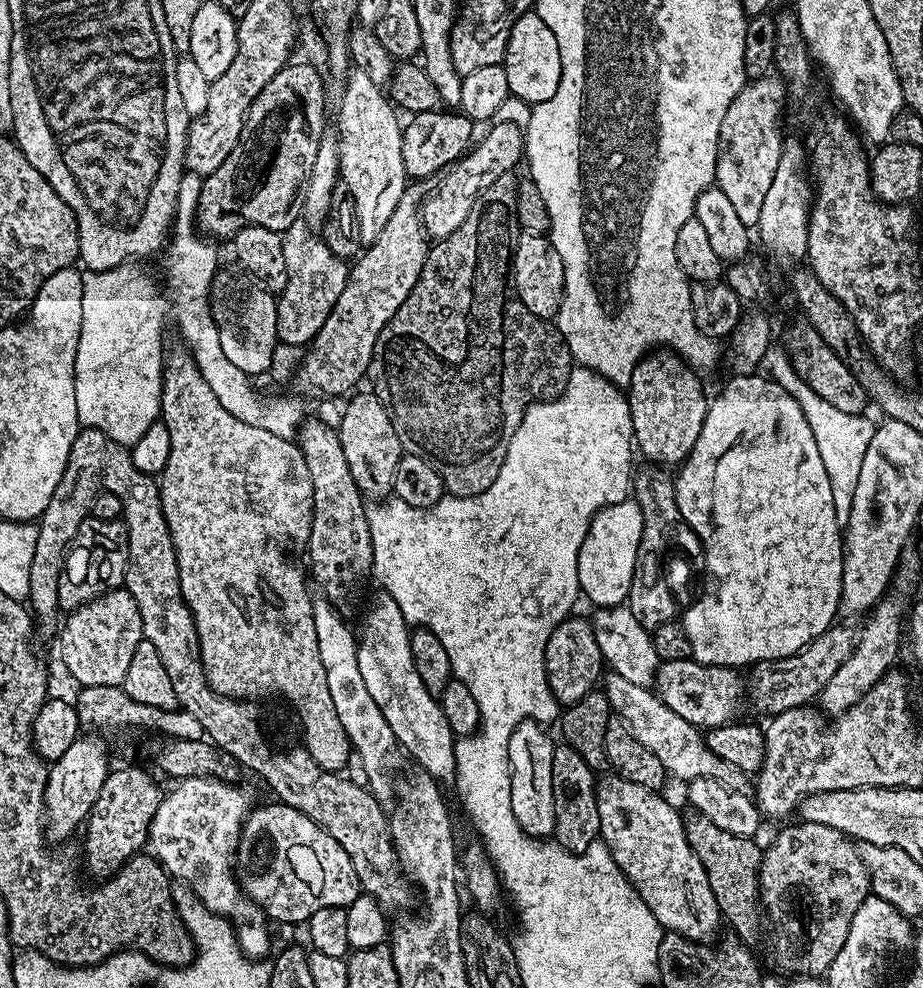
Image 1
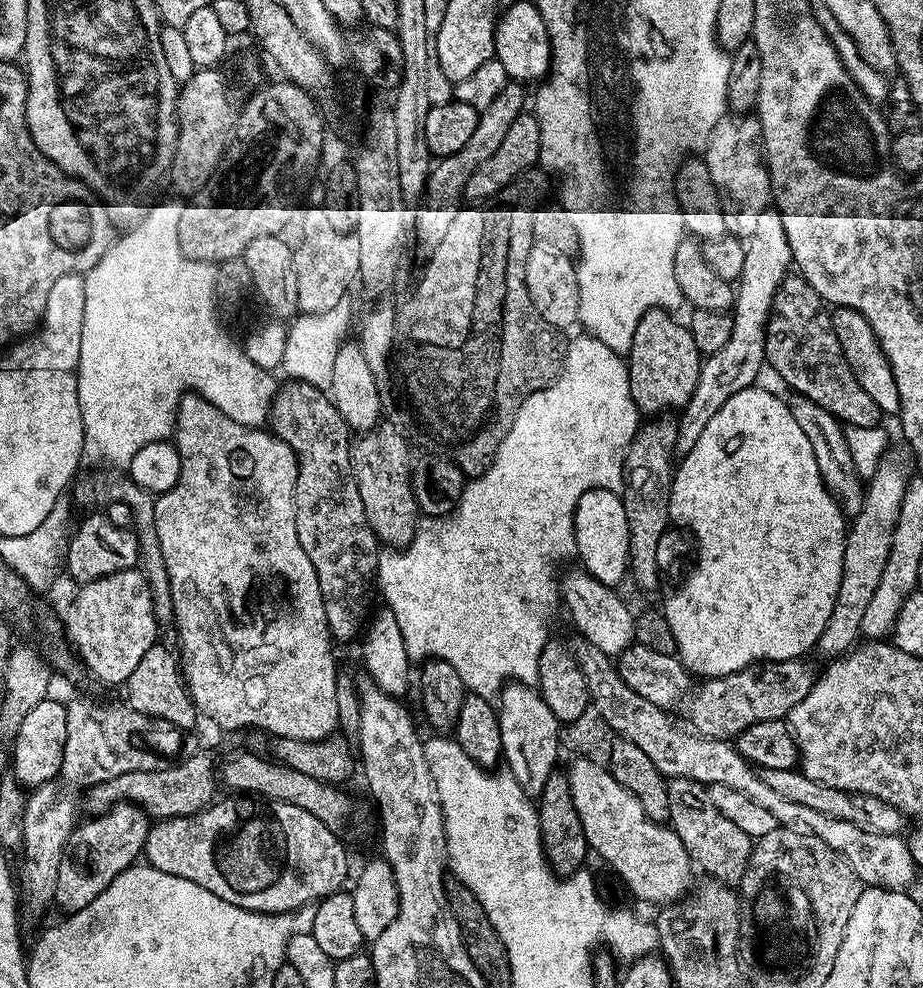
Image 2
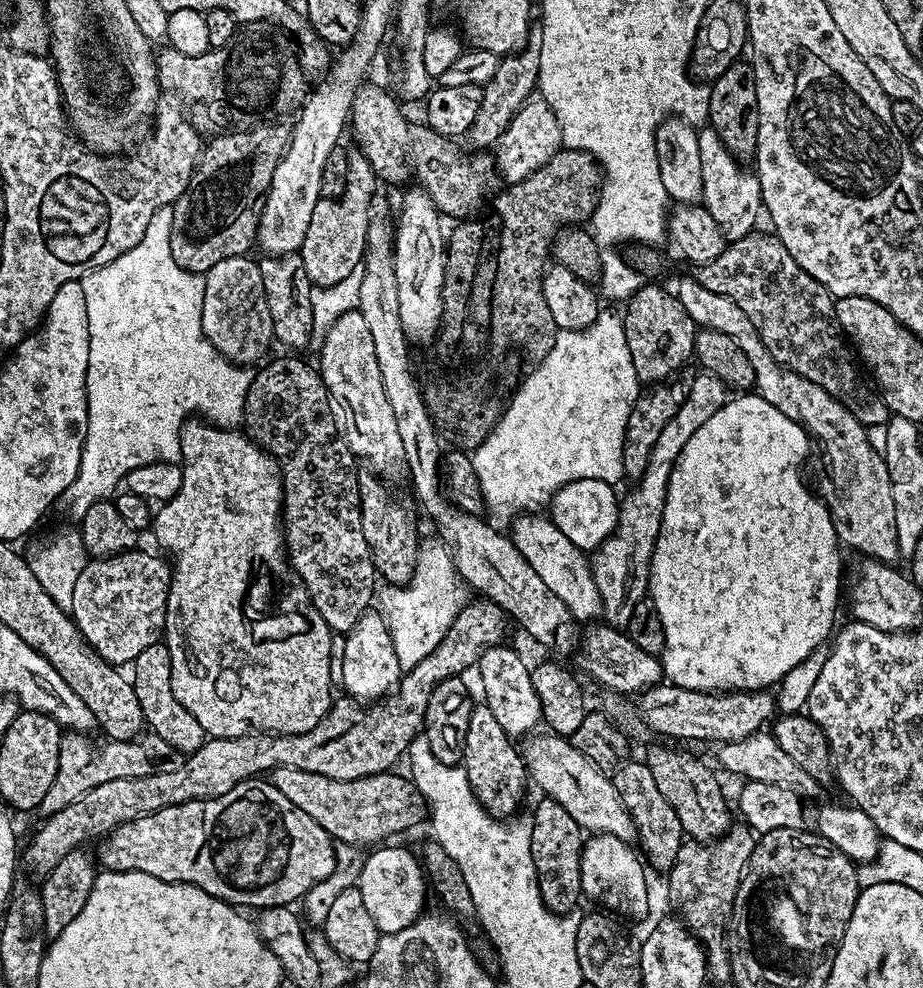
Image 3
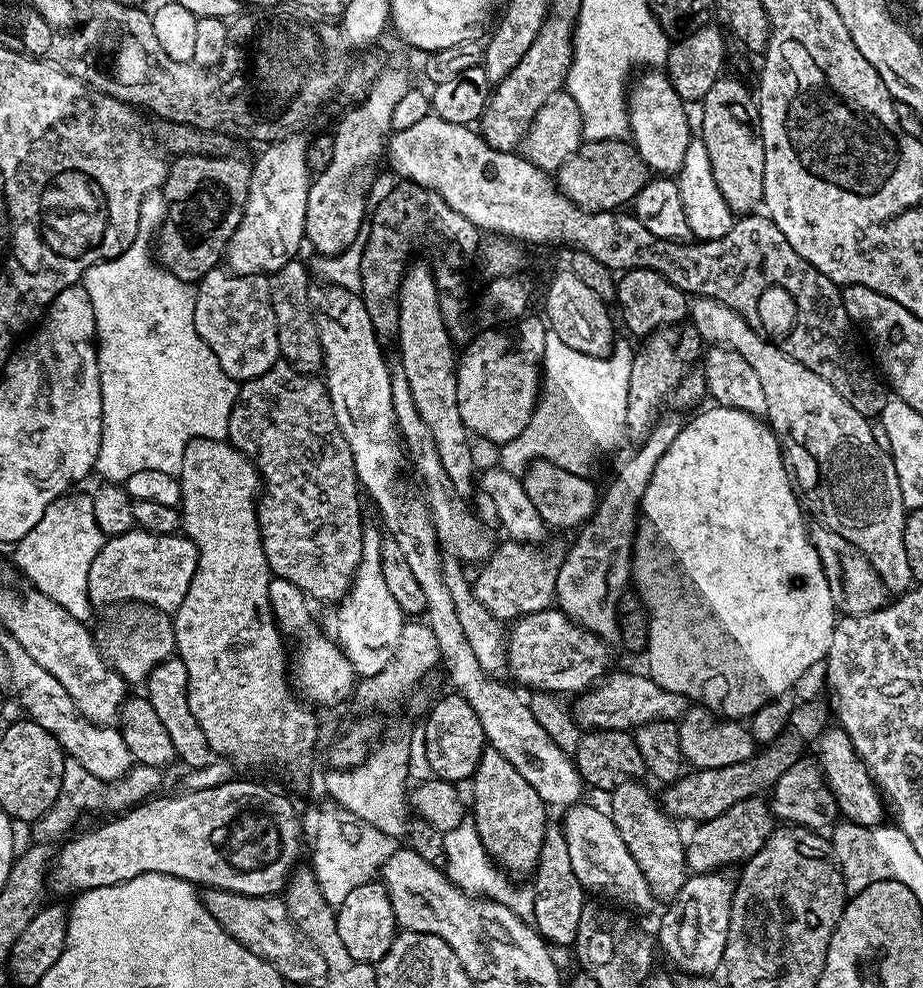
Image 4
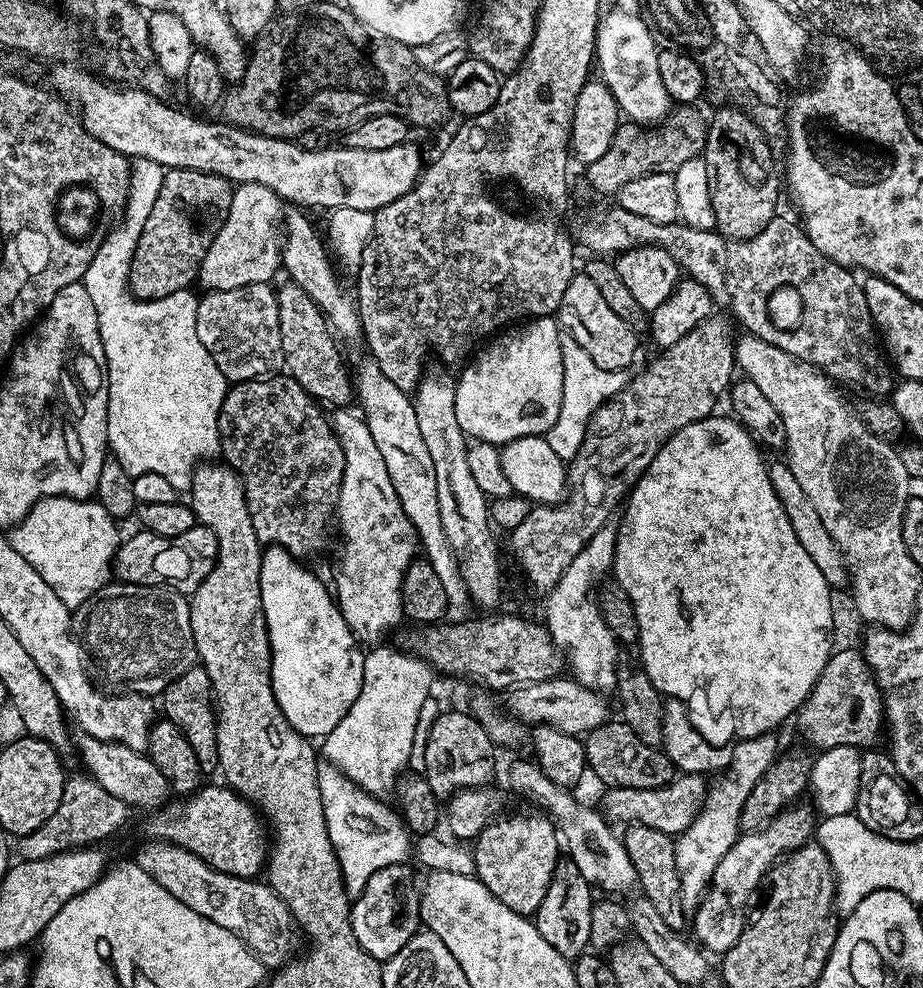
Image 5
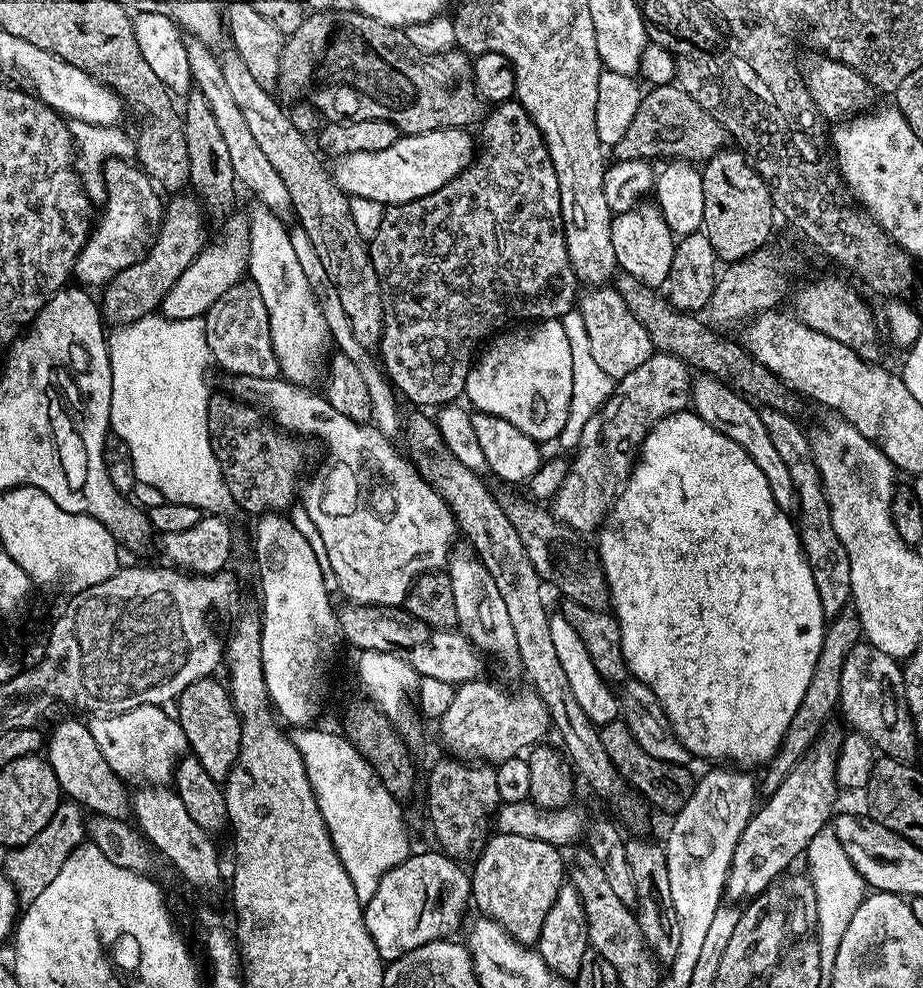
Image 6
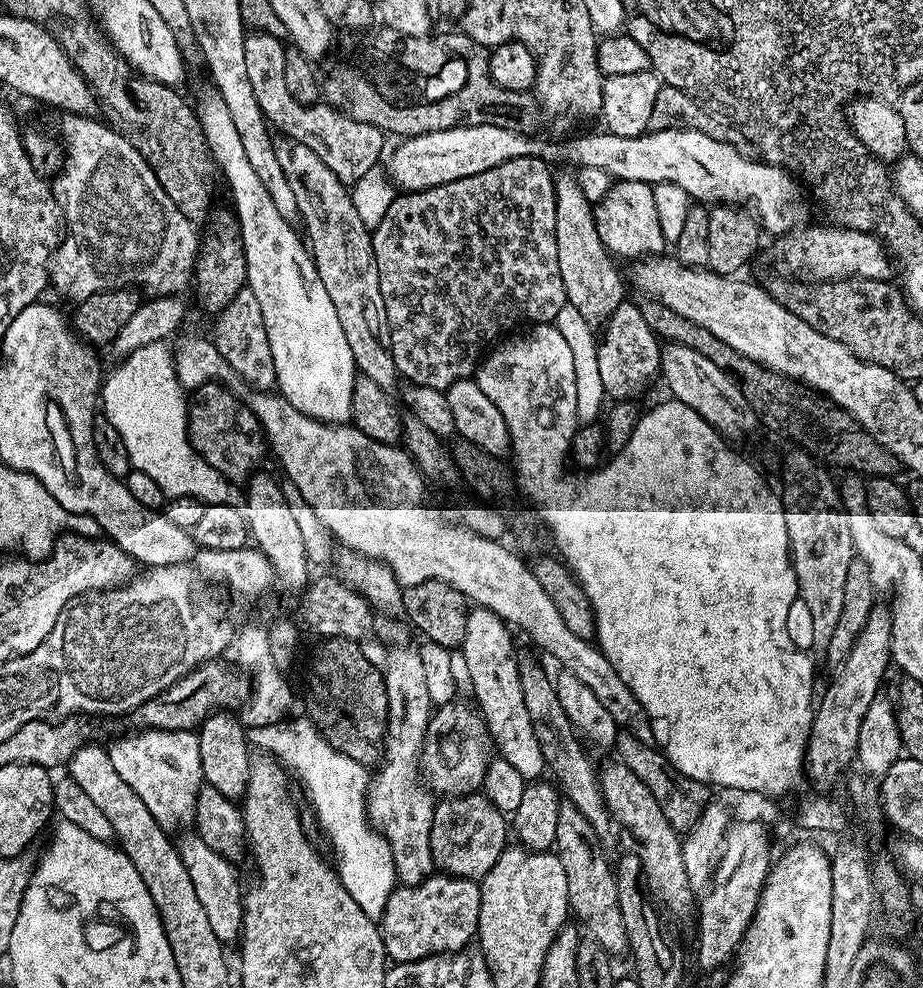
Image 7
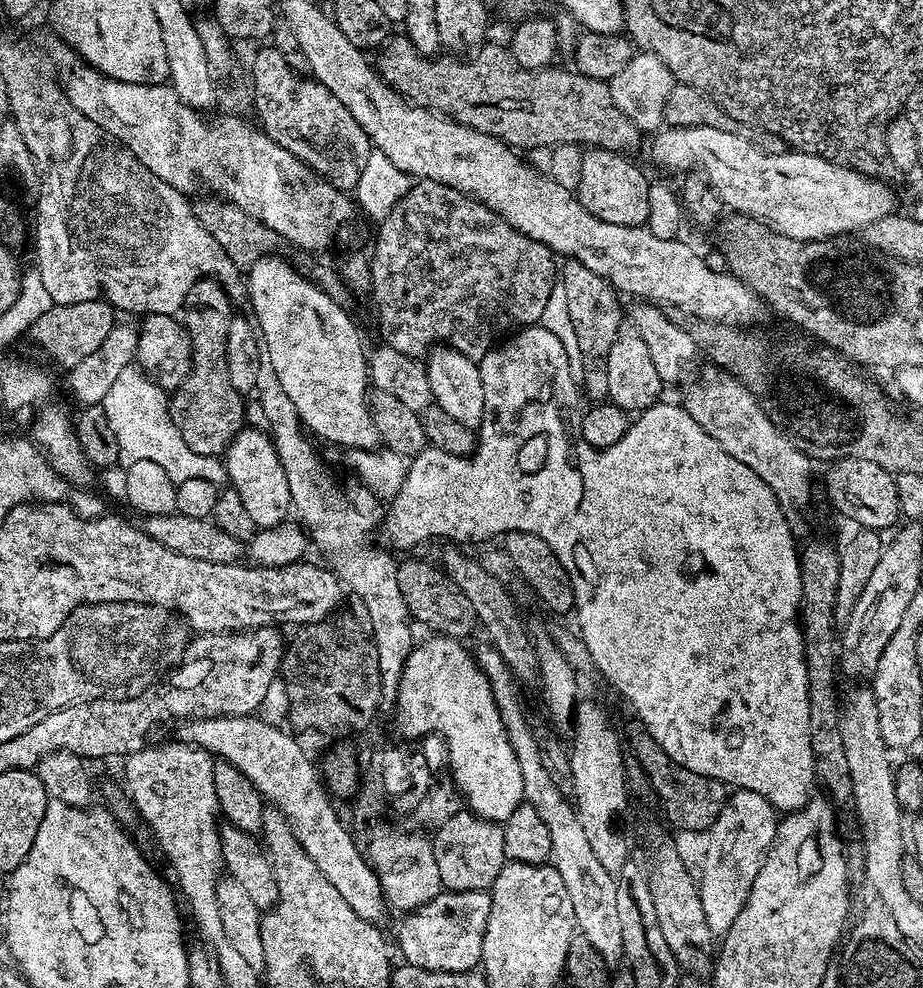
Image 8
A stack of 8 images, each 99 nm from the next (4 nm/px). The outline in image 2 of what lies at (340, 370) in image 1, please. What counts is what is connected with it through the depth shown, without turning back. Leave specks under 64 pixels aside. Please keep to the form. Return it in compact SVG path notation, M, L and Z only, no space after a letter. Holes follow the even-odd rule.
M508 82L490 106L486 106L484 111L480 112L478 126L474 126L474 134L470 134L470 142L466 142L466 146L462 146L462 150L443 157L437 163L440 165L437 168L435 165L429 171L426 201L428 200L428 204L432 208L424 208L420 212L420 224L424 227L426 235L436 238L443 232L445 224L452 220L453 209L457 207L458 201L461 199L464 183L468 181L470 174L474 174L477 166L486 163L494 154L494 150L498 150L498 146L502 144L502 138L506 136L506 130L510 130L510 126L525 111L524 88L523 83Z

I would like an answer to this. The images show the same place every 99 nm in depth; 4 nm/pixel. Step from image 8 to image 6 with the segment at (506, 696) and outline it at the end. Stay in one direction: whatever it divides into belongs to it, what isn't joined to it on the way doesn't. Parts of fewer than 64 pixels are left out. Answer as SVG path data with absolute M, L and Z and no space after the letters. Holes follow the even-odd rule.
M453 551L447 565L446 574L450 578L450 586L454 586L454 607L458 610L458 628L467 636L470 643L475 646L481 654L488 652L492 656L500 659L500 664L504 668L520 668L520 655L518 654L518 641L514 638L514 625L510 623L510 617L502 599L502 594L498 594L498 586L494 586L494 578L486 570L486 566L471 551Z

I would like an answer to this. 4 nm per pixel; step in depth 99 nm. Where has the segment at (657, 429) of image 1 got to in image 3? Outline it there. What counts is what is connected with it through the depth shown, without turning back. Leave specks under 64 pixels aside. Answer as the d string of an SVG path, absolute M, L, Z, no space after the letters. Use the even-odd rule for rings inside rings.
M645 283L629 300L626 301L625 312L622 312L624 329L626 330L626 346L630 346L630 358L634 362L637 380L652 386L657 382L668 382L687 360L693 359L696 351L696 333L698 325L686 314L682 302L677 300L671 291L659 288L656 284Z

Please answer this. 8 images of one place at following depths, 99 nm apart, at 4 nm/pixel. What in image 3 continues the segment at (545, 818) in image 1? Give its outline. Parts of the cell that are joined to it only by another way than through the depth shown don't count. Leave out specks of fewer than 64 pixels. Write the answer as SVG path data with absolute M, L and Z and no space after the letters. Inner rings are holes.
M488 646L480 653L478 669L480 668L480 684L484 687L483 699L490 710L494 710L494 718L498 718L502 730L506 730L508 736L527 737L535 733L539 729L536 727L541 727L542 724L538 694L532 681L532 668L514 649L500 647Z

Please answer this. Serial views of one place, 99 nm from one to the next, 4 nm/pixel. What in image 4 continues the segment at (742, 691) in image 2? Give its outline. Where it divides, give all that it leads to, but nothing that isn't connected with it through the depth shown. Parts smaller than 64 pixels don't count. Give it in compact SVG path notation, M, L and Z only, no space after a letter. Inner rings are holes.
M609 671L608 675L599 684L592 685L587 692L581 692L575 697L576 704L571 705L573 716L577 724L584 730L618 730L619 732L632 732L638 726L655 720L679 721L680 717L688 711L690 701L687 696L680 696L677 692L668 692L662 686L652 681L647 674L639 676L636 672Z

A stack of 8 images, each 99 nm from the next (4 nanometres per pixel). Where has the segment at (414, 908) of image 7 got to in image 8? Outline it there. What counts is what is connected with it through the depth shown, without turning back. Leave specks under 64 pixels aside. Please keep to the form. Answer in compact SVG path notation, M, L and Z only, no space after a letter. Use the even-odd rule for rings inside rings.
M441 891L429 904L423 904L415 912L405 915L400 924L400 952L403 963L413 964L431 972L471 972L480 964L482 940L486 934L486 922L490 919L491 895L488 892Z

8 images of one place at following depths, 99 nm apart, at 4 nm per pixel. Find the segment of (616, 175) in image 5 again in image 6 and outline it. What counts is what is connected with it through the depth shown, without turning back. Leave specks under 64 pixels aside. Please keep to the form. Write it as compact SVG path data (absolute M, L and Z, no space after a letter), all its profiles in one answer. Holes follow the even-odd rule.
M675 83L657 84L641 95L638 114L634 114L634 122L630 122L626 134L622 134L622 138L614 145L614 156L617 161L651 161L652 156L668 156L664 158L707 162L725 147L724 140L724 129L717 125L709 112L698 106L698 102L694 102L694 98L690 98L690 94L686 94L684 88Z

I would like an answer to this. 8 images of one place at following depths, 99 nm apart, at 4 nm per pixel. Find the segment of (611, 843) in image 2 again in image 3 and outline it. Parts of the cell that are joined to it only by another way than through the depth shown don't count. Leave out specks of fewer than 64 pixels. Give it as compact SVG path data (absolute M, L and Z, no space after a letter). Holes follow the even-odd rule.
M555 734L540 735L533 735L527 741L529 744L522 748L524 766L528 770L531 783L536 783L547 799L561 803L570 813L570 818L574 818L574 822L578 822L585 833L635 841L636 824L630 818L618 790L614 790L611 775L590 762L590 758L582 754L582 750L574 747L571 739Z

